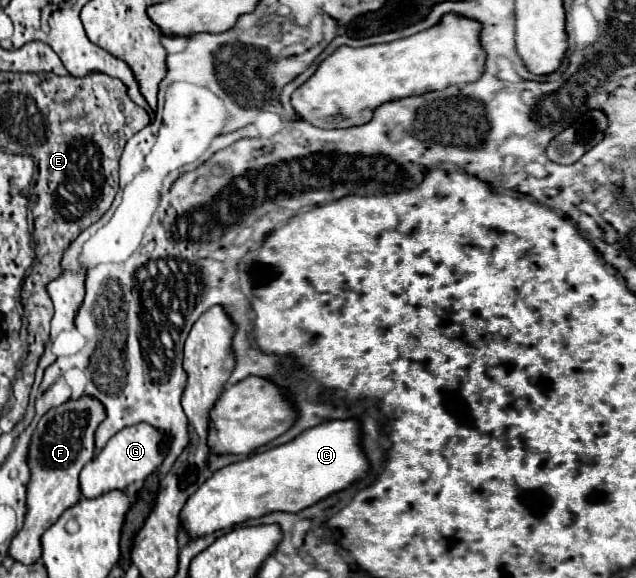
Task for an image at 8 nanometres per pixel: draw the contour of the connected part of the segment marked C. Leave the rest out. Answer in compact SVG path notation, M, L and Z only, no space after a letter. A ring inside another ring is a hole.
M326 421L304 431L290 443L254 453L214 471L182 507L180 535L198 539L274 511L298 513L330 493L346 489L368 473L368 461L358 439L358 421Z

